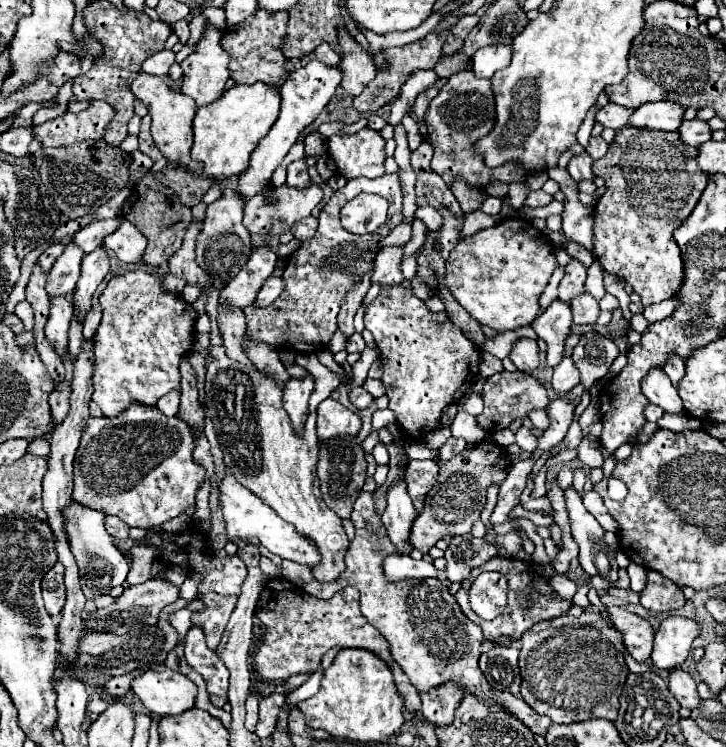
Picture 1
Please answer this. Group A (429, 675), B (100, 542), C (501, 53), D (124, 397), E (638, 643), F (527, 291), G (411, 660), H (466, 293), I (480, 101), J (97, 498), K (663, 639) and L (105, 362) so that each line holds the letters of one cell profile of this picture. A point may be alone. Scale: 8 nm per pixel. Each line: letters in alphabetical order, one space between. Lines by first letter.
A G
B
C
D L
E
F H
I
J
K

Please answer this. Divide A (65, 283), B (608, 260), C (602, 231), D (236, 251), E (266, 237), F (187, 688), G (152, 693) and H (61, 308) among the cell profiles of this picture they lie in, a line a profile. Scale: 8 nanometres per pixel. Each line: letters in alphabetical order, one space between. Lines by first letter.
A
B C
D
E
F G
H

